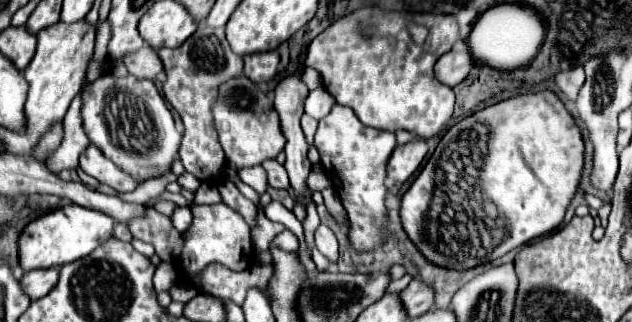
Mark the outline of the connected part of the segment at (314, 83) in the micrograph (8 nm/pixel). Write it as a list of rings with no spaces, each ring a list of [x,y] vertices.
[[[310,67],[304,69],[304,77],[302,79],[304,79],[304,83],[306,83],[308,89],[316,89],[316,87],[322,85],[322,79],[320,79],[318,71],[316,69],[310,69]]]

